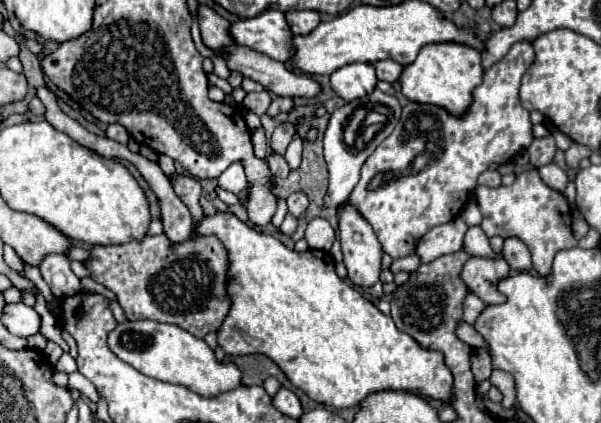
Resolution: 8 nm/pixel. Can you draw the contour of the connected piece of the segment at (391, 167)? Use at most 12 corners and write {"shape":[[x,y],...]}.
{"shape":[[531,43],[453,117],[407,103],[345,201],[387,255],[459,217],[531,145]]}

